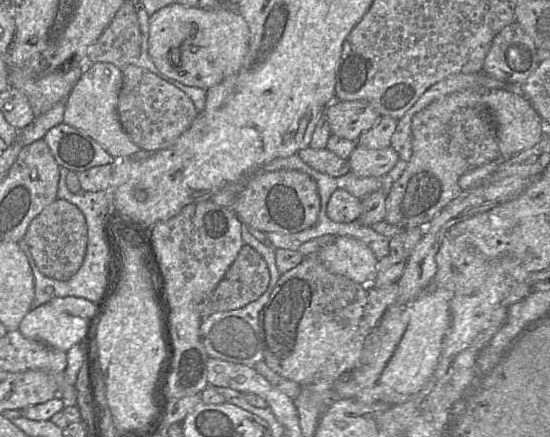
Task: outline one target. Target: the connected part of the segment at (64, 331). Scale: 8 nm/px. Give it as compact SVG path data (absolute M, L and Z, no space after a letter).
M45 303L24 316L19 331L26 338L66 352L75 344L81 345L86 322L87 319L70 315Z

